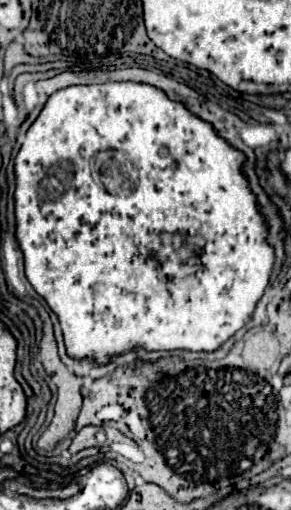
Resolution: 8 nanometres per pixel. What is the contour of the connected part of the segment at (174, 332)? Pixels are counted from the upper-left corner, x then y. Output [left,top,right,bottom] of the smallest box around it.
[16,83,274,363]

